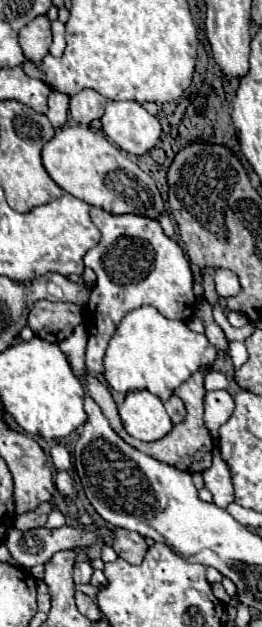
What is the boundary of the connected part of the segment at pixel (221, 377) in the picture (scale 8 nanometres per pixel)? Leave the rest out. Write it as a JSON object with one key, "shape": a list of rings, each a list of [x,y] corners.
{"shape":[[[210,371],[206,377],[204,377],[204,389],[206,391],[216,391],[216,389],[226,389],[228,387],[228,377],[220,371]]]}

